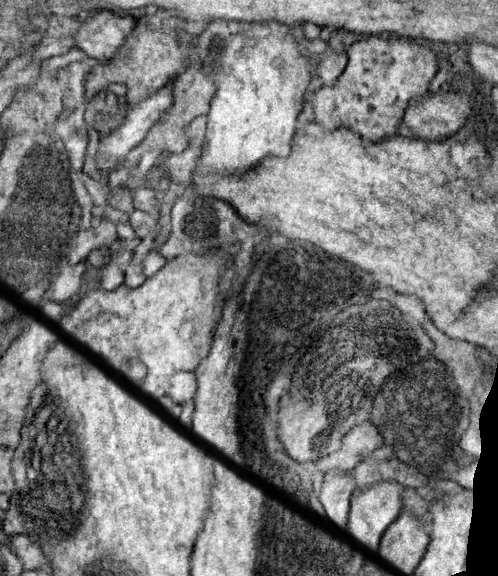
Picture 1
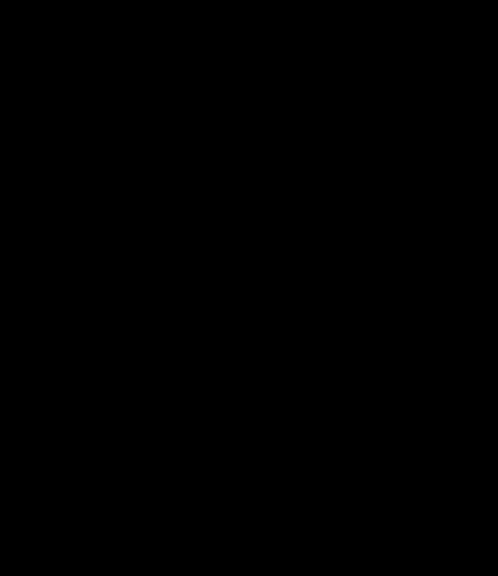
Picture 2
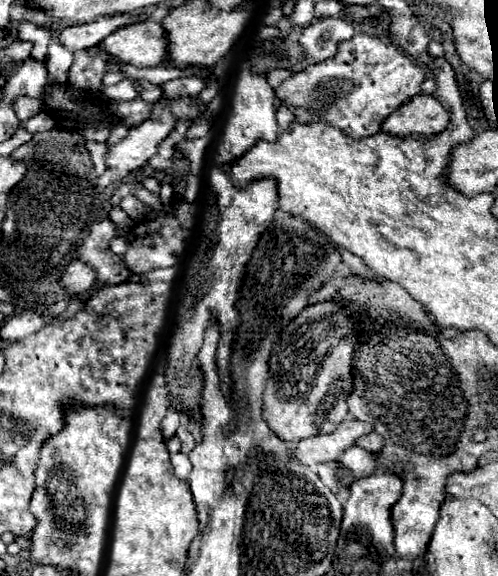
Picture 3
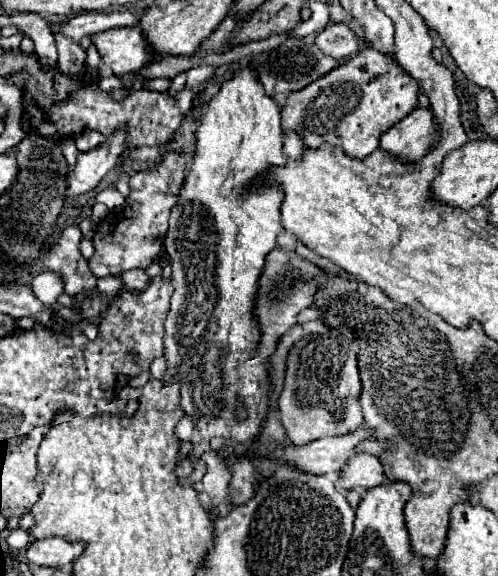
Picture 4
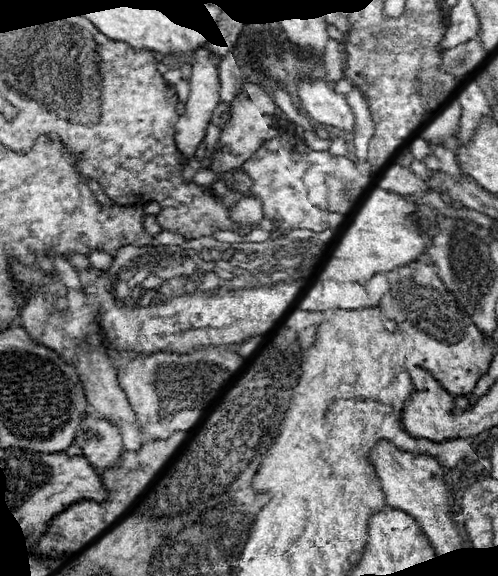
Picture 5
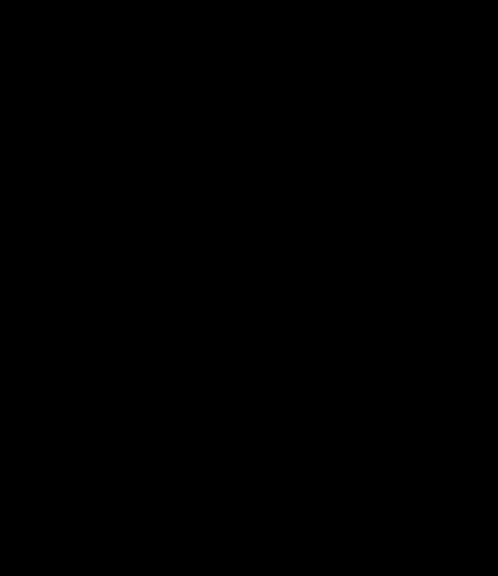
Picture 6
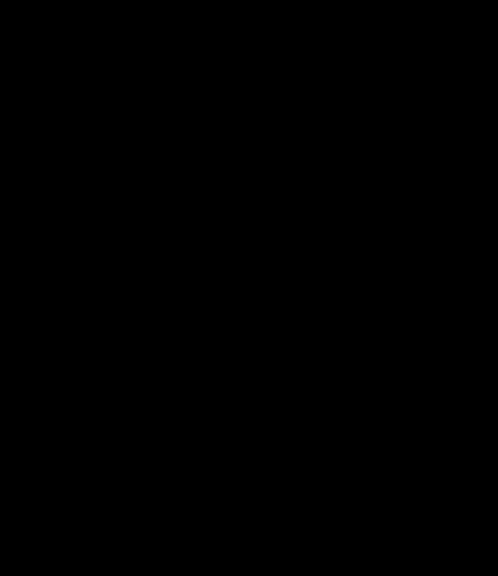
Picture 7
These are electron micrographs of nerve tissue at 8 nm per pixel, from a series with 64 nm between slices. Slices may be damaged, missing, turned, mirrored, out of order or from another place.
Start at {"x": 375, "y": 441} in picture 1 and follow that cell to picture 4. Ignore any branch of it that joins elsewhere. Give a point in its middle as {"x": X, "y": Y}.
{"x": 326, "y": 456}

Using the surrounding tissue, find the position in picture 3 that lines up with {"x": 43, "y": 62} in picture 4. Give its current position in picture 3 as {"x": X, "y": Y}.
{"x": 55, "y": 67}

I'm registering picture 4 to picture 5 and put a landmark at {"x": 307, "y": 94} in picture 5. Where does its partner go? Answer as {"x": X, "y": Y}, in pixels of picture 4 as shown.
{"x": 68, "y": 191}

